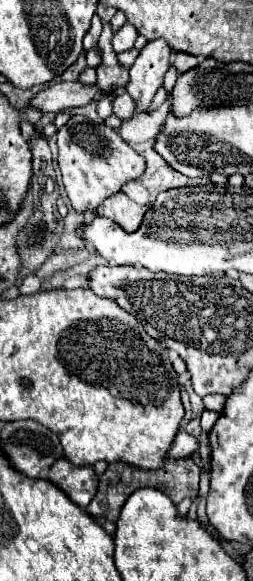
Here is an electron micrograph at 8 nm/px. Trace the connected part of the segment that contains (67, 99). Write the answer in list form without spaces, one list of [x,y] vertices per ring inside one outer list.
[[[80,80],[60,82],[60,84],[52,84],[52,86],[44,88],[44,90],[40,90],[36,94],[36,98],[32,100],[32,106],[42,110],[42,112],[58,114],[58,112],[68,110],[68,108],[86,106],[96,96],[100,96],[98,84],[88,86],[88,84],[82,84]]]

